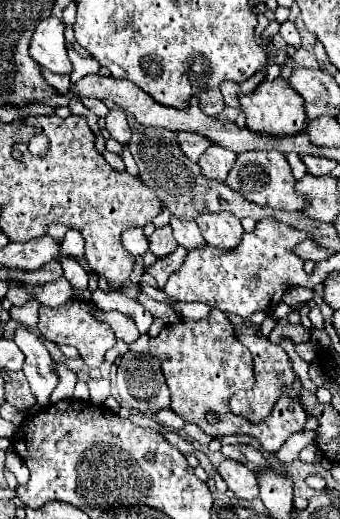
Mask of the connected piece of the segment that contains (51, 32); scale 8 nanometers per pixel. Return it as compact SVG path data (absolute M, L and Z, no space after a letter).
M49 16L47 20L41 20L29 48L29 54L37 60L37 64L41 64L43 68L55 74L73 72L73 64L67 56L67 42L63 30L65 24L57 16Z

